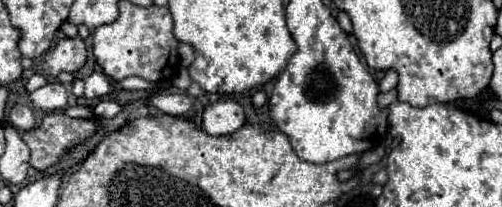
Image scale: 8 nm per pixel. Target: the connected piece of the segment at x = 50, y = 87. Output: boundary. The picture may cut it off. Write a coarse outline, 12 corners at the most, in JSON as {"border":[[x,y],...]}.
{"border":[[61,82],[31,92],[31,102],[43,112],[67,106]]}

